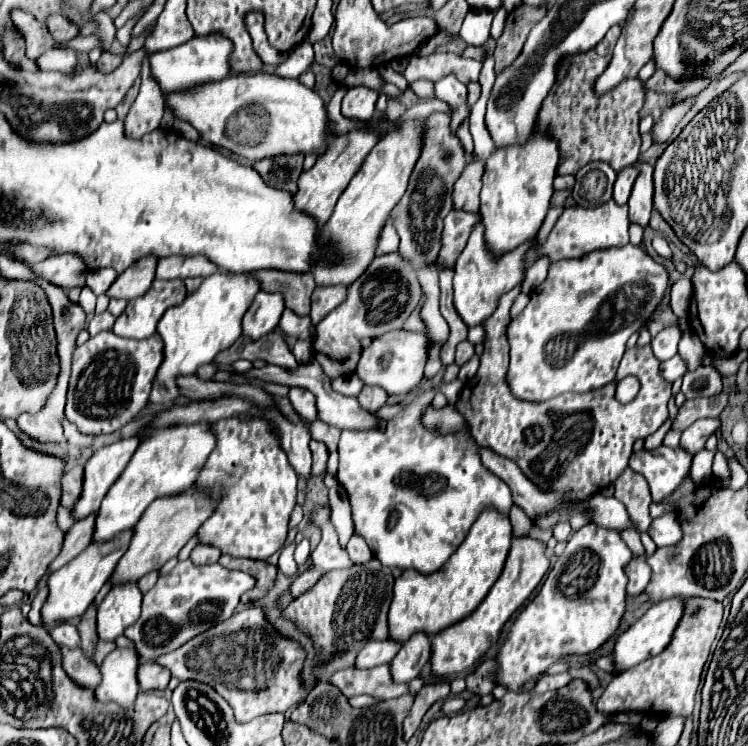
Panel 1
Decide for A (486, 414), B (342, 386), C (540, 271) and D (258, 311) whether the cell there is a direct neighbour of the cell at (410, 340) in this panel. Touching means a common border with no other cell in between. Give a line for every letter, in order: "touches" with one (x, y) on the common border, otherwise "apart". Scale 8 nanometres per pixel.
A: apart
B: touches (359, 377)
C: apart
D: apart

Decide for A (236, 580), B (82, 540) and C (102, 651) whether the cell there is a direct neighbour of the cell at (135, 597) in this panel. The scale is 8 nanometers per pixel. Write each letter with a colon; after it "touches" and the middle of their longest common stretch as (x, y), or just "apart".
A: touches (139, 615)
B: apart
C: touches (106, 641)

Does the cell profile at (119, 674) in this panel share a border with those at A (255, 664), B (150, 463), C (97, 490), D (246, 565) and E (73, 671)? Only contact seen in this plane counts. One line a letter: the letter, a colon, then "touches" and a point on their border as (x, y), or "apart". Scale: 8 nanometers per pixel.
A: apart
B: apart
C: apart
D: apart
E: touches (100, 679)

